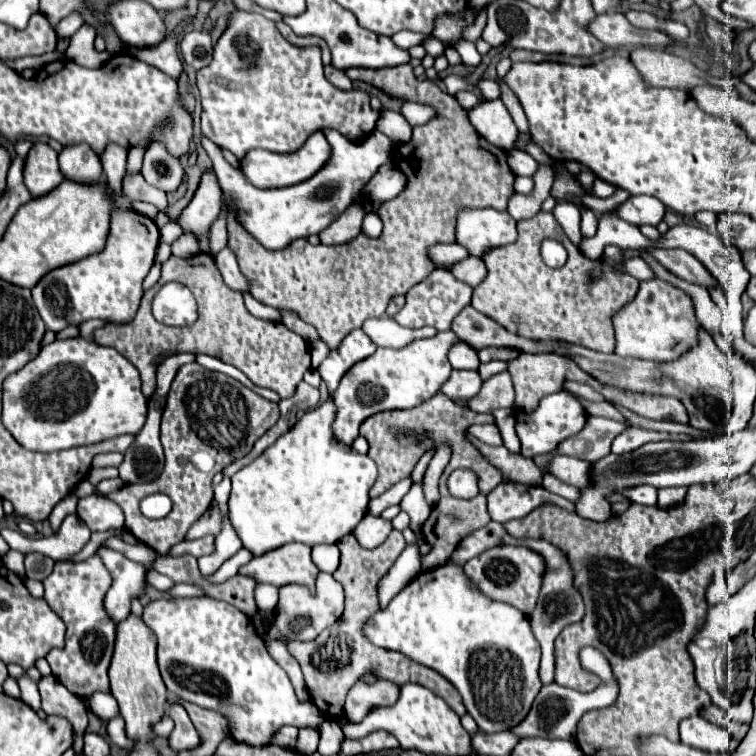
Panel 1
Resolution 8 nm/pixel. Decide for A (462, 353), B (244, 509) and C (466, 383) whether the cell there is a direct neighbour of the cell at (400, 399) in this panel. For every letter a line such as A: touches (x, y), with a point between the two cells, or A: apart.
A: touches (448, 351)
B: touches (333, 422)
C: touches (447, 379)

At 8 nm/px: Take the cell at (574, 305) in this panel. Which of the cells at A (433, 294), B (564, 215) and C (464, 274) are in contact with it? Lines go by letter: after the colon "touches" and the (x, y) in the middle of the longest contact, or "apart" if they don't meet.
A: touches (471, 296)
B: touches (563, 230)
C: touches (485, 274)

